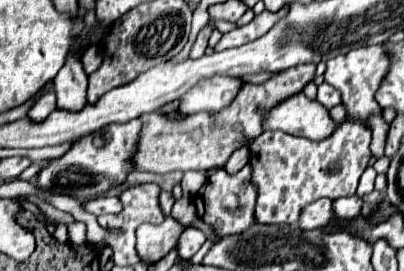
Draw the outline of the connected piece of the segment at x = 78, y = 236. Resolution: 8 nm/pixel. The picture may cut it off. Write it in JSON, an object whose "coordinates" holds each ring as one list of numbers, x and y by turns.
{"coordinates":[[71,222,67,224,67,232,69,232,69,240,75,244,85,244,85,224,83,222]]}

